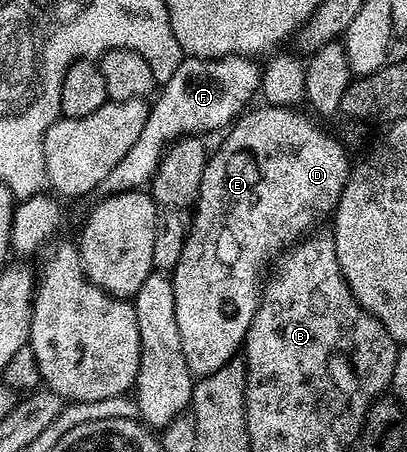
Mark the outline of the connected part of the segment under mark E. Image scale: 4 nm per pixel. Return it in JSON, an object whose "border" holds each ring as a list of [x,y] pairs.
{"border":[[[269,103],[263,106],[263,109],[251,108],[243,112],[229,126],[222,146],[209,154],[198,188],[198,199],[192,209],[194,222],[189,222],[184,251],[180,251],[180,263],[176,263],[172,271],[176,327],[180,327],[184,359],[195,378],[220,371],[220,367],[228,361],[235,360],[237,353],[234,352],[243,348],[246,332],[258,310],[260,290],[264,285],[262,264],[269,259],[270,253],[281,254],[299,240],[294,213],[284,207],[294,205],[294,197],[285,195],[290,185],[294,185],[294,177],[290,177],[290,173],[294,173],[294,161],[290,161],[290,157],[306,145],[306,137],[310,137],[318,125],[313,120],[309,121],[301,113],[301,108]]]}

